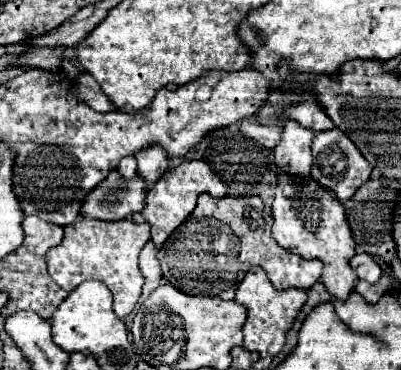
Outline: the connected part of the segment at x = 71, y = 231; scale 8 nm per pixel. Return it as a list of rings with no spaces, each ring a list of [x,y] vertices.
[[[75,221],[65,227],[61,245],[47,255],[47,267],[53,281],[65,291],[73,291],[87,279],[97,279],[113,293],[113,309],[119,319],[125,319],[139,301],[143,275],[139,271],[139,251],[149,241],[149,225],[125,221]]]

